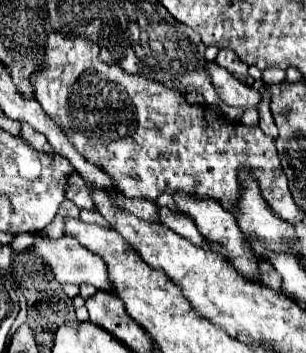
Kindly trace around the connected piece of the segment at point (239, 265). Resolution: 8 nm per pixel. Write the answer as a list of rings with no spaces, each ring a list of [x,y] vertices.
[[[174,194],[174,202],[176,202],[176,206],[178,206],[180,210],[184,210],[184,212],[194,220],[196,228],[200,230],[200,234],[202,234],[204,238],[208,238],[208,240],[212,240],[212,242],[216,242],[216,244],[220,244],[222,248],[228,250],[228,254],[232,256],[232,264],[234,264],[234,268],[242,274],[242,278],[252,280],[252,278],[256,276],[258,264],[254,262],[254,256],[252,256],[252,252],[248,250],[248,246],[246,246],[246,238],[244,238],[242,230],[238,228],[236,218],[234,218],[230,212],[222,210],[222,206],[220,206],[218,202],[214,202],[214,200],[196,200],[196,198],[190,198],[190,196],[186,196],[186,194]]]

